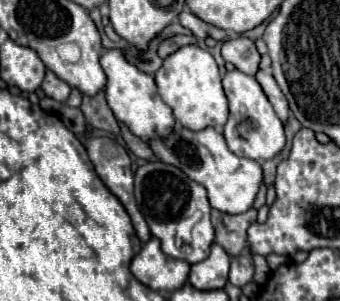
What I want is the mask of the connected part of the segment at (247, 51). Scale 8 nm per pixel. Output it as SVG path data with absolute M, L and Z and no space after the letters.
M248 38L226 40L222 44L222 58L226 62L232 62L240 72L250 74L250 76L254 76L260 66L260 54L258 54L254 42Z

